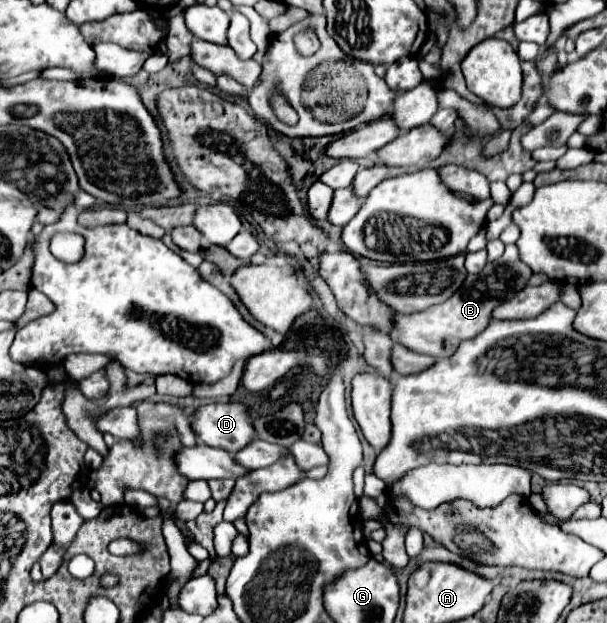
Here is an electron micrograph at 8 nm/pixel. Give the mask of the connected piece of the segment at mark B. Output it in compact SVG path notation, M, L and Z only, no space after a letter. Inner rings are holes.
M507 245L499 261L485 265L485 269L479 275L467 275L467 279L463 281L459 291L451 295L451 299L435 307L429 307L427 311L419 311L411 315L399 313L391 317L393 327L389 331L389 337L395 343L403 343L403 347L415 353L423 353L431 357L447 357L457 349L459 341L471 339L477 333L481 333L491 323L491 311L499 303L511 299L517 291L521 291L525 287L525 281L531 277L531 273L533 271L519 259L517 245Z

